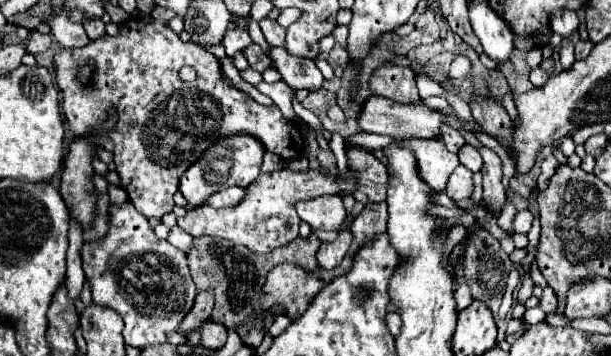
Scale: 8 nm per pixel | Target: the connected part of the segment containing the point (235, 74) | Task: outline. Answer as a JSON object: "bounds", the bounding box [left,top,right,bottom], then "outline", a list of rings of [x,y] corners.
{"bounds":[220,56,273,106],"outline":[[[226,56],[220,60],[220,62],[225,75],[237,89],[243,90],[259,104],[264,106],[271,106],[273,104],[273,101],[268,96],[263,95],[257,89],[255,89],[255,87],[241,78],[239,70],[237,70],[237,68],[233,65],[232,59],[230,57]]]}

